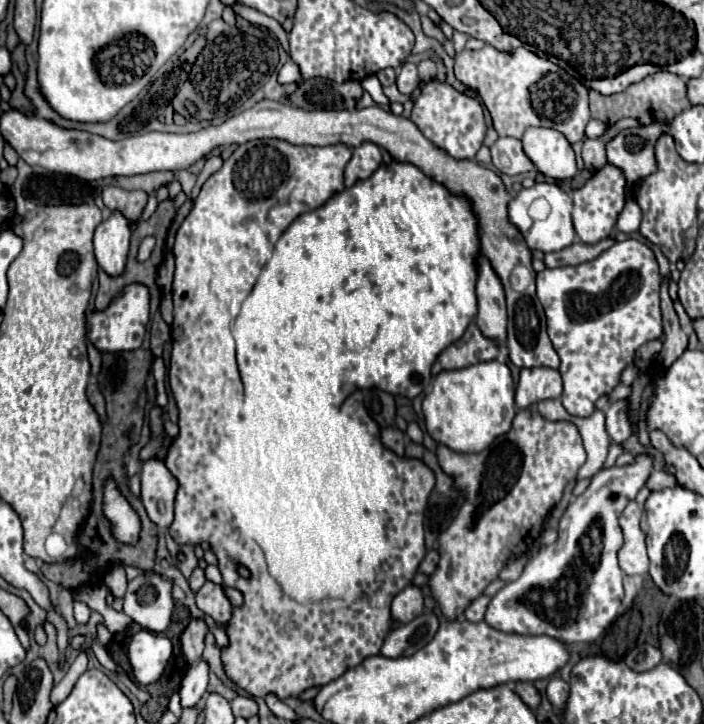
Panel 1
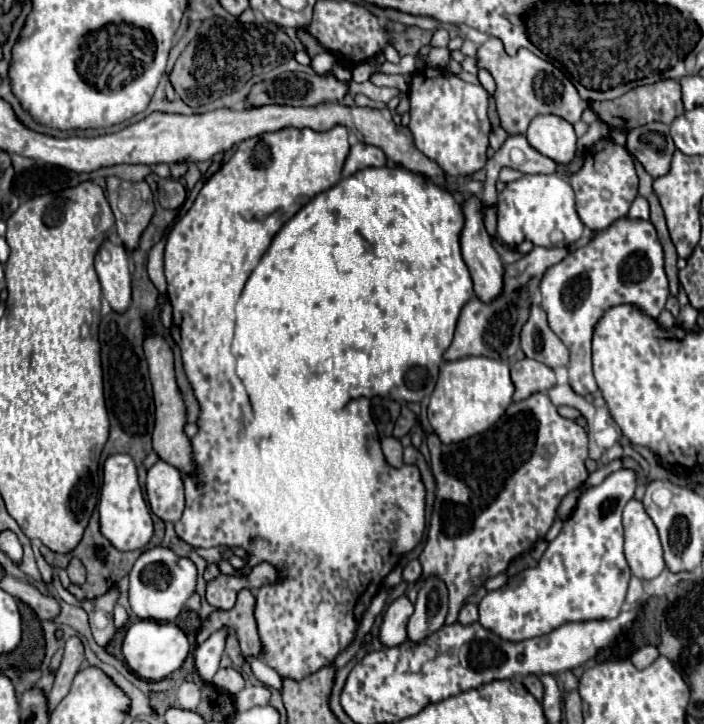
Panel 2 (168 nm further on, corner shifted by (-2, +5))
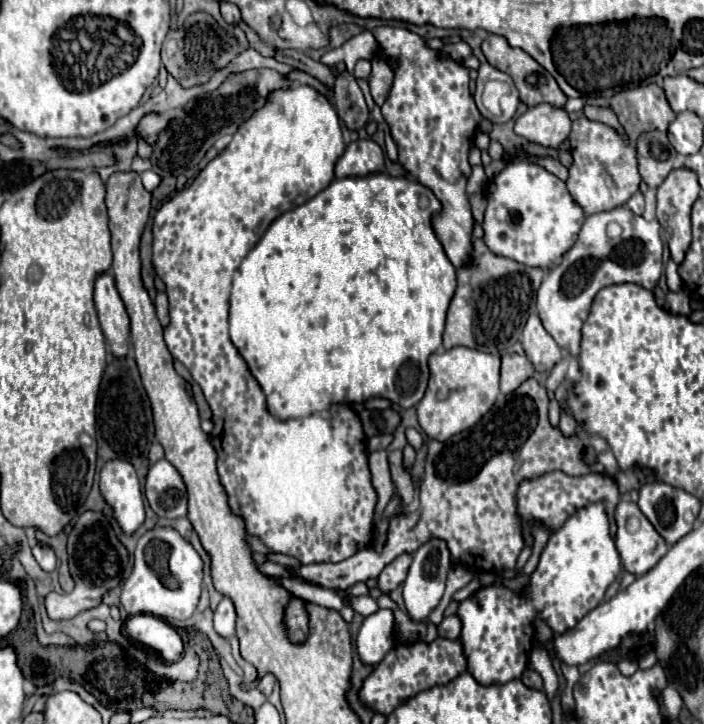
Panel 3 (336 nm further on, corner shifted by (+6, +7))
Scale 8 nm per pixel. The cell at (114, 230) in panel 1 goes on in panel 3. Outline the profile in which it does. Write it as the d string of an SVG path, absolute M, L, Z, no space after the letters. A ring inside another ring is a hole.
M101 272L95 280L95 308L99 312L99 322L109 342L111 354L123 358L129 350L129 316L111 272Z

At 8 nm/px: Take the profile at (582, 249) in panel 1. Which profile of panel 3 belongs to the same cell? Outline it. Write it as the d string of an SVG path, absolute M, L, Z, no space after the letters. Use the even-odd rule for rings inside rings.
M483 240L473 242L473 264L457 270L457 290L447 310L443 348L475 348L479 352L503 356L507 348L519 342L527 316L535 312L535 296L545 276L543 268L525 266L505 256L493 254Z

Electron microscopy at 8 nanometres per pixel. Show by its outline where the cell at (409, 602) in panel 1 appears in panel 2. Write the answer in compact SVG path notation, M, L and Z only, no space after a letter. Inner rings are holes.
M399 596L383 614L379 628L379 642L383 646L399 646L407 642L407 620L413 614L413 604L407 596Z

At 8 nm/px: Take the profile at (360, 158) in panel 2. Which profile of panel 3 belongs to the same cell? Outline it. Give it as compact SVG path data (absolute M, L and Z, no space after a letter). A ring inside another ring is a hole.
M355 140L347 144L343 156L335 164L335 176L365 176L385 168L383 152L373 140Z

